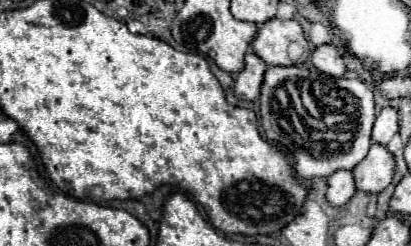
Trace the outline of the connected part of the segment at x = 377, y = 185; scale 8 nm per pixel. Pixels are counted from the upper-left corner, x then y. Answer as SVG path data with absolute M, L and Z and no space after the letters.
M373 142L369 154L353 170L357 190L371 194L385 190L393 180L393 170L395 170L393 154L387 150L387 146Z

